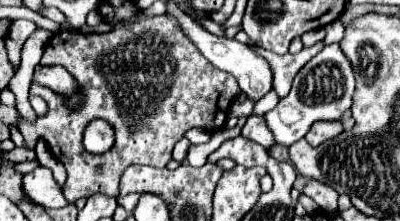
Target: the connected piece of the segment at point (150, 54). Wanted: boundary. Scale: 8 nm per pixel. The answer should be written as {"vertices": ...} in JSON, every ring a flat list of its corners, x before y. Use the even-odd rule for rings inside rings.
{"vertices":[[152,16,136,22,134,26,126,28,112,28,106,34,82,34,82,32,70,32,70,30,58,30,50,42,46,44,46,50,40,64,58,64,66,68,78,82,78,92,84,94,84,102,78,110,70,110,66,106,64,96,52,92,50,88,32,84,30,94,40,96,48,104,46,116,38,118,34,124,28,124,20,120,18,128,22,132,27,148,34,149,37,138,42,137,52,154,66,166,68,180,64,184,64,196,70,204,74,204,78,198,88,198,90,194,102,192,108,196,118,196,118,180,126,166,130,164,146,164,164,168,170,162,174,144,184,136,190,128,204,128,208,132,220,130,226,122,226,110,230,108,234,96,240,92,234,76,228,72,222,72,214,68,202,54,196,50,196,46,182,36,178,22,172,16],[92,116,104,118,112,124,116,132,114,146,104,154,90,154,82,146,82,132,84,126,92,120],[96,166,102,166,102,172,96,172]]}

